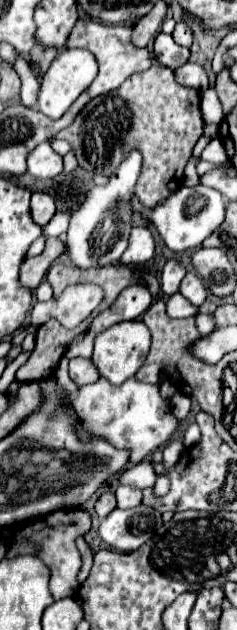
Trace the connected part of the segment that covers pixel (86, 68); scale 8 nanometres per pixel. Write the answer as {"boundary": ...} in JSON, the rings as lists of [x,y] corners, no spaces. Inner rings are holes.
{"boundary":[[[69,48],[65,52],[61,52],[53,62],[51,66],[47,68],[47,72],[43,74],[41,78],[41,90],[39,90],[39,110],[57,120],[61,118],[69,106],[77,100],[77,96],[87,90],[87,86],[93,82],[93,78],[97,76],[97,62],[95,58],[91,56],[91,52],[85,52],[81,48]]]}

